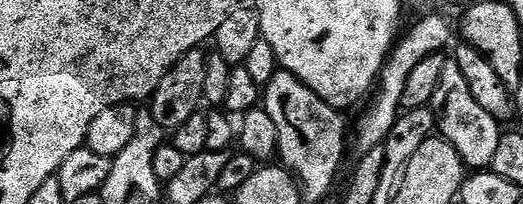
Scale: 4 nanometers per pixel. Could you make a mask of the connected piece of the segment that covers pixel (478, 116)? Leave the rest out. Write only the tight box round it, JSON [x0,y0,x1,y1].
[429,62,504,168]

